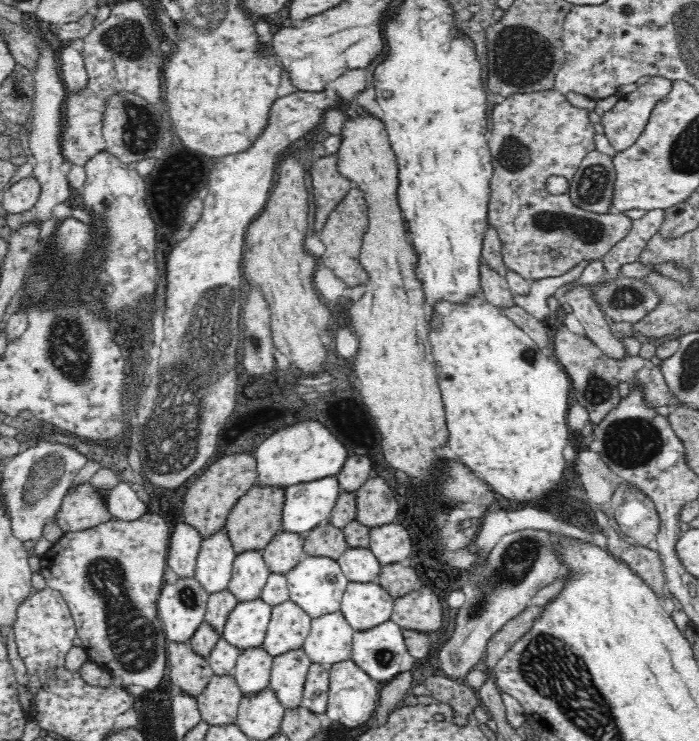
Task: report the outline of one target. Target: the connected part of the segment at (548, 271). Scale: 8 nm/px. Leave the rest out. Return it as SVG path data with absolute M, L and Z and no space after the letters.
M556 88L514 93L492 108L489 138L494 176L490 184L488 218L501 240L501 253L510 271L531 282L562 276L582 262L602 259L630 232L631 219L622 212L587 211L575 205L569 193L552 194L546 189L551 176L564 176L571 182L586 154L596 150L596 130L590 122L588 108L572 106L566 94Z

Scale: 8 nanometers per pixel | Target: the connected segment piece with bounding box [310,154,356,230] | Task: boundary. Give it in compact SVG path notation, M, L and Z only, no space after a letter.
M326 154L311 166L312 192L315 200L314 230L320 230L329 214L356 186L338 170L338 157Z

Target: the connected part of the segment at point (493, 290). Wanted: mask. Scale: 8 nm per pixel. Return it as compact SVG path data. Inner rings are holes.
M485 263L480 266L480 284L488 303L501 310L517 306L508 281Z

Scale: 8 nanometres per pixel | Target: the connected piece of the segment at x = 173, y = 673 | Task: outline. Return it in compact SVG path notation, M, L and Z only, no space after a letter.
M168 643L165 649L172 684L186 696L198 698L215 675L207 660L198 656L189 644Z

